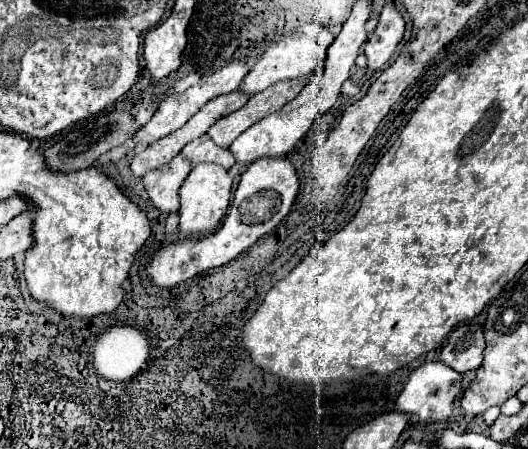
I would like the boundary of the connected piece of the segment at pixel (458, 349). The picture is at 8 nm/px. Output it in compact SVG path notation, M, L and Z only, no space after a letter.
M476 323L456 327L446 347L440 353L440 359L458 373L466 373L470 369L478 369L482 365L482 351L486 347L482 327Z

